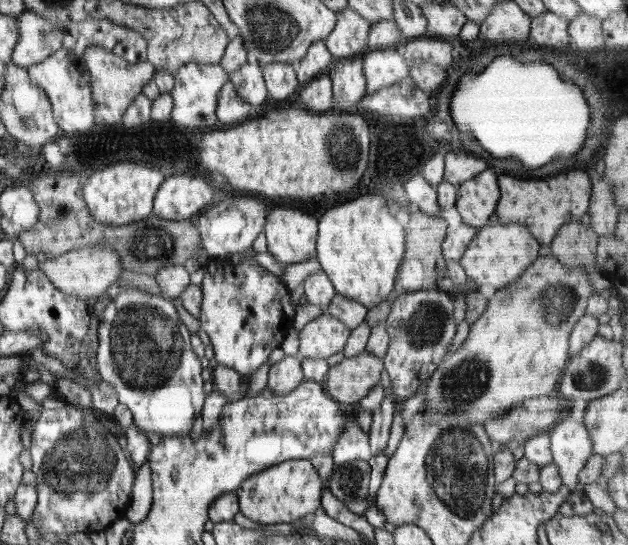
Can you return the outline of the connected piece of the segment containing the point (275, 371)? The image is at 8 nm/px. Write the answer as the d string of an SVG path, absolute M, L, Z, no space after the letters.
M289 355L270 366L267 388L277 396L283 396L298 388L304 381L301 358Z

